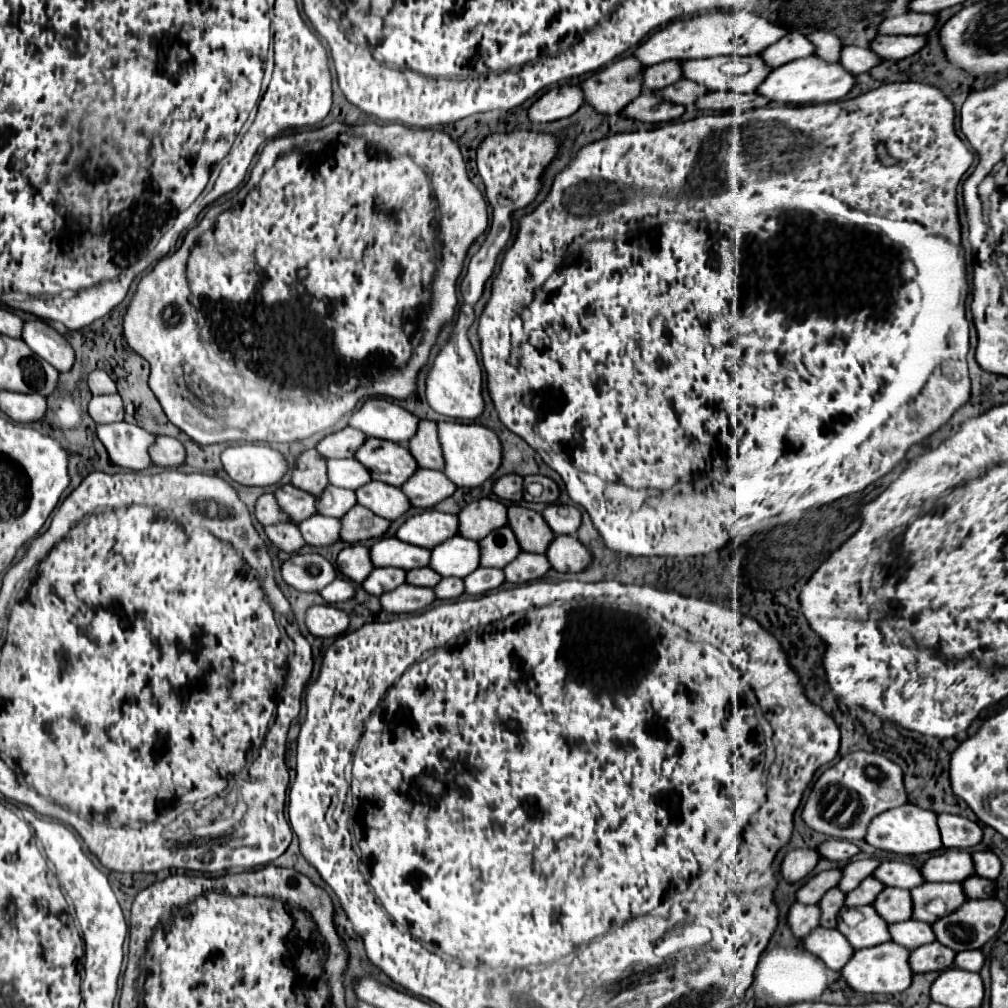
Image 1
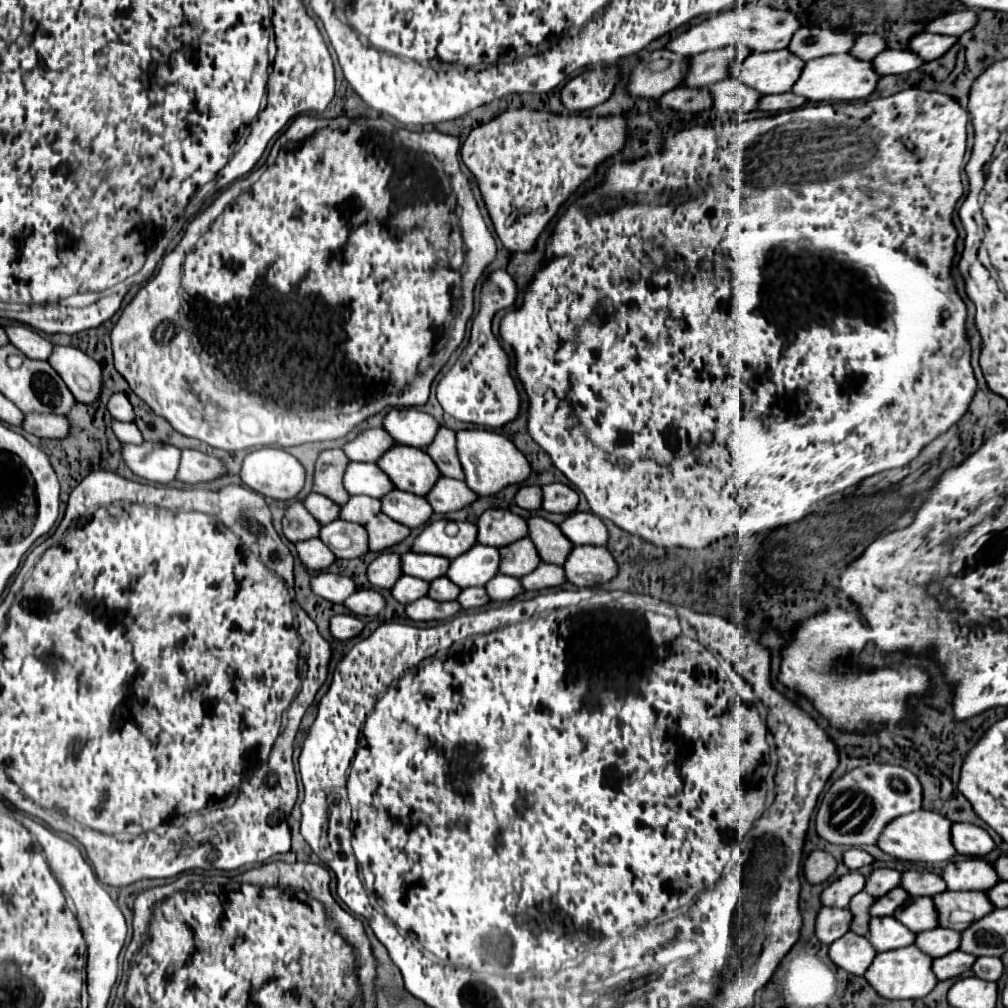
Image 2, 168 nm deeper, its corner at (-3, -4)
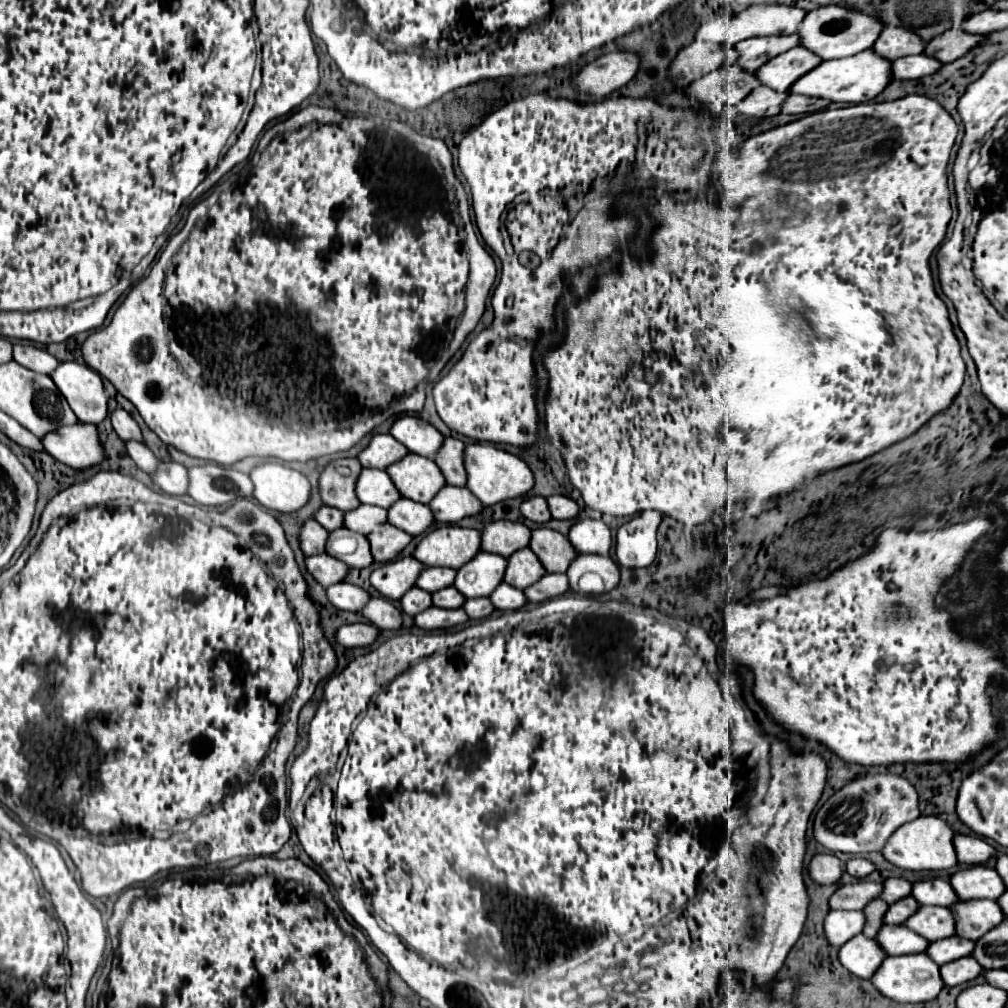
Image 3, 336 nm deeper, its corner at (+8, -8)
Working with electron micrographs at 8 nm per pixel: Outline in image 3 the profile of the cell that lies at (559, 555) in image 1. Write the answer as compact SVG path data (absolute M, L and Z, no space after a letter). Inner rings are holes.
M578 555L570 569L568 569L568 579L570 579L570 587L572 591L580 593L578 589L578 579L584 575L584 573L598 573L604 581L604 589L606 591L612 591L618 583L620 583L620 569L618 565L610 559L610 557L604 557L604 555Z

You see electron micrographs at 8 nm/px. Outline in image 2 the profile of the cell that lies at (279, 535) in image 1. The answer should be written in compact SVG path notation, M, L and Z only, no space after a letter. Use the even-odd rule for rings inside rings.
M317 537L297 541L295 549L297 549L297 555L303 561L303 565L313 569L313 571L323 571L335 561L335 555Z

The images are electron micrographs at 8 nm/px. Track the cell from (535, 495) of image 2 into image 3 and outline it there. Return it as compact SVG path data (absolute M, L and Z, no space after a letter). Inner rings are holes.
M530 497L522 503L520 507L522 515L534 523L548 523L552 519L550 515L550 509L548 509L548 503L544 497Z

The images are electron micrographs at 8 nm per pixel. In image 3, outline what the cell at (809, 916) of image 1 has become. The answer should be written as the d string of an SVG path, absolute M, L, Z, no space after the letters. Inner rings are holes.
M830 911L824 921L826 937L832 945L844 945L858 933L862 933L866 915L862 911Z

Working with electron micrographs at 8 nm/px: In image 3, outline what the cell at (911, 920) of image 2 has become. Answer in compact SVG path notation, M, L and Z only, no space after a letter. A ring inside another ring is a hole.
M922 907L906 921L906 927L930 941L956 935L956 919L950 907Z

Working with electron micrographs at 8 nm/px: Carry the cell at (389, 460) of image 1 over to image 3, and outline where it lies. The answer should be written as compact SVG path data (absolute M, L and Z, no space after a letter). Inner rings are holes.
M408 453L402 461L394 463L388 469L388 475L406 499L424 505L430 503L434 495L446 485L446 479L438 465L432 459L420 457L416 453Z

